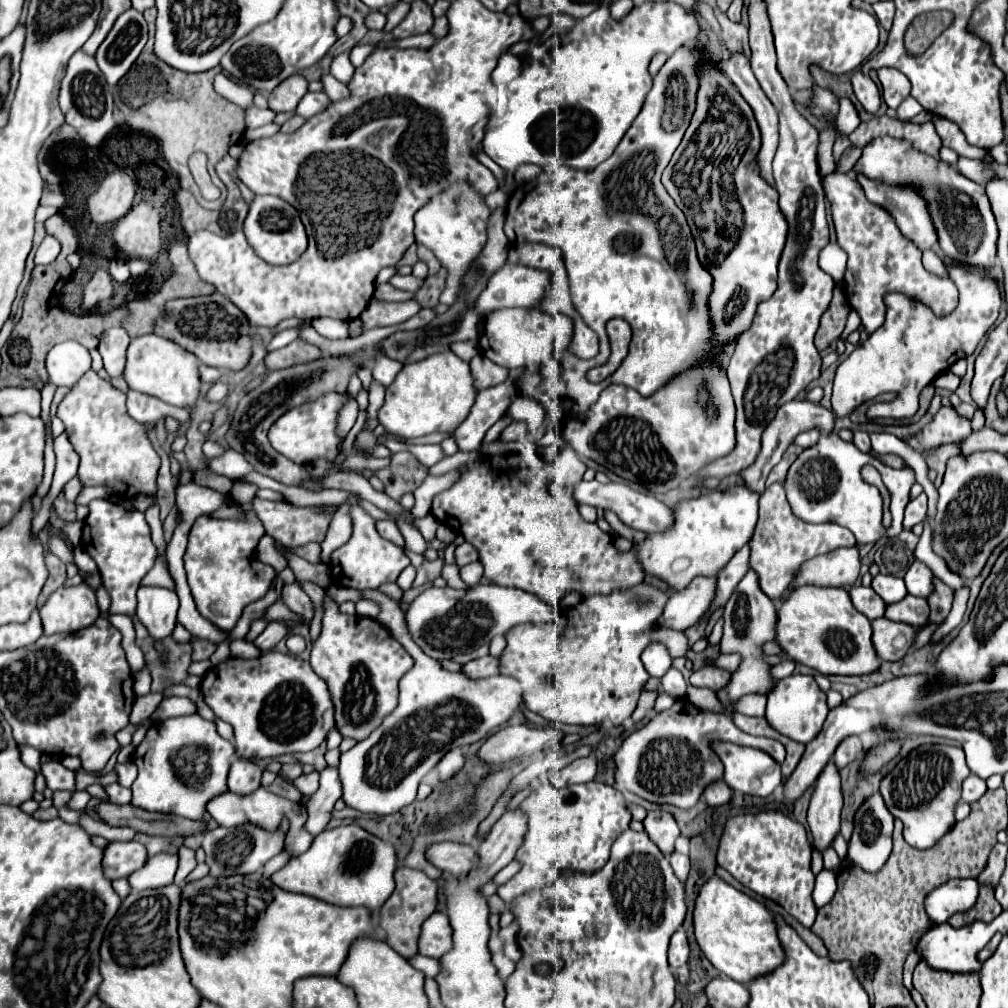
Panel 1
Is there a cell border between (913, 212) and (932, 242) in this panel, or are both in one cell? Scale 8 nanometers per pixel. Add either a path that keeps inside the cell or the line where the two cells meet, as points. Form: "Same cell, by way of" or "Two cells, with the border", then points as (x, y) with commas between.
Same cell, by way of (924, 227)

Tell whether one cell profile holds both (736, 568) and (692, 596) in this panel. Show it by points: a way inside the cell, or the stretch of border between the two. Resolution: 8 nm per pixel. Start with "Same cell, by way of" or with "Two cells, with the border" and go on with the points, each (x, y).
Two cells, with the border (701, 619), (701, 617), (706, 613), (706, 610), (708, 610), (708, 608), (710, 607), (712, 600), (714, 600), (714, 594), (716, 591), (716, 577)

